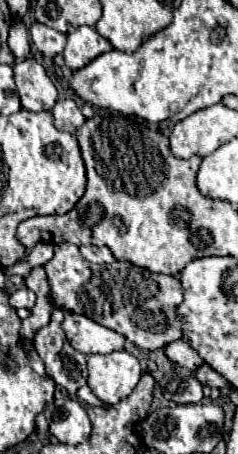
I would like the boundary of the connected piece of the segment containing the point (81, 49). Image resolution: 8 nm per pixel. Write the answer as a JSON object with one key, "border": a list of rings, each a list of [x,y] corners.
{"border":[[[77,27],[73,33],[67,35],[67,45],[63,51],[65,65],[71,71],[79,71],[87,63],[91,63],[101,53],[111,51],[113,45],[101,37],[95,27]]]}

